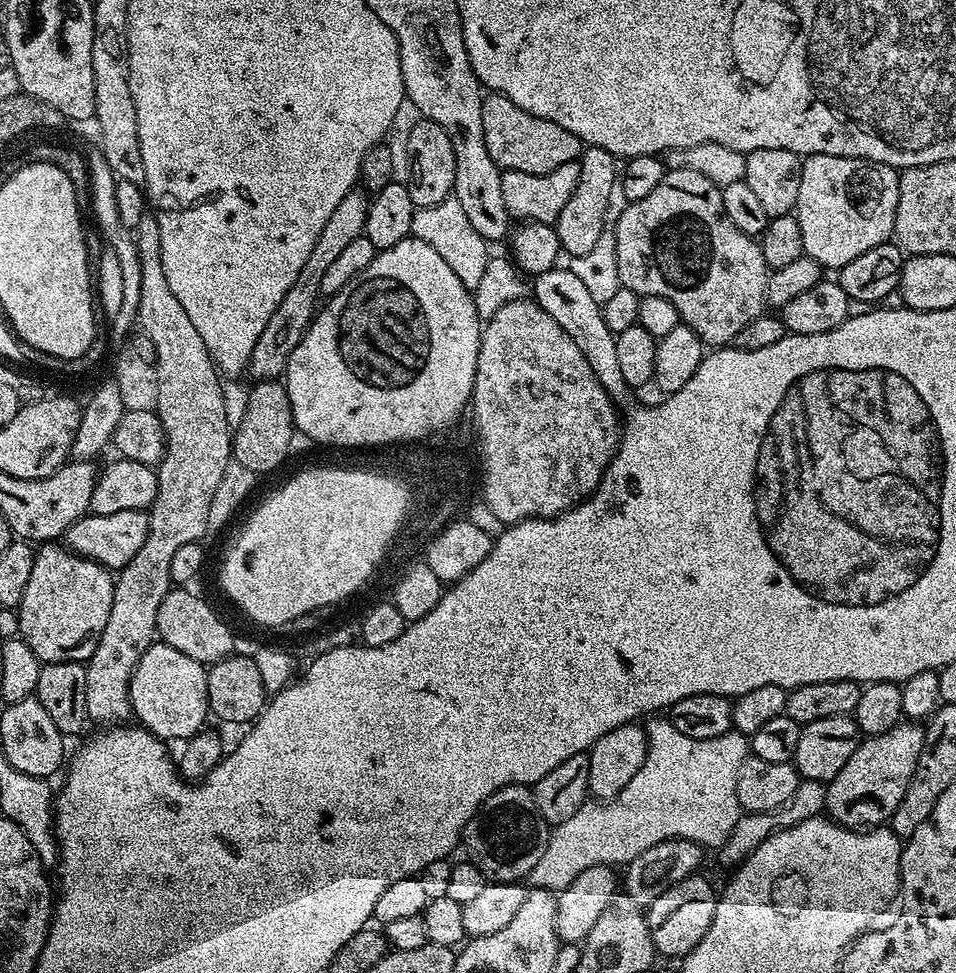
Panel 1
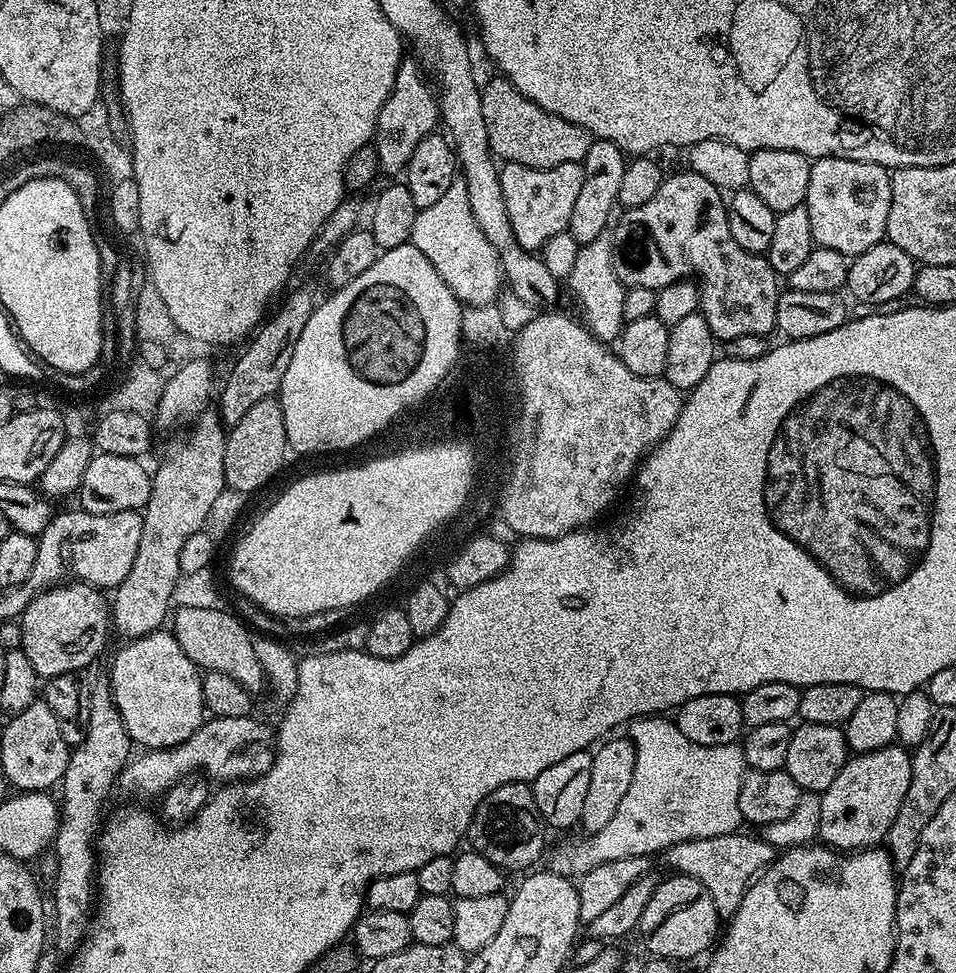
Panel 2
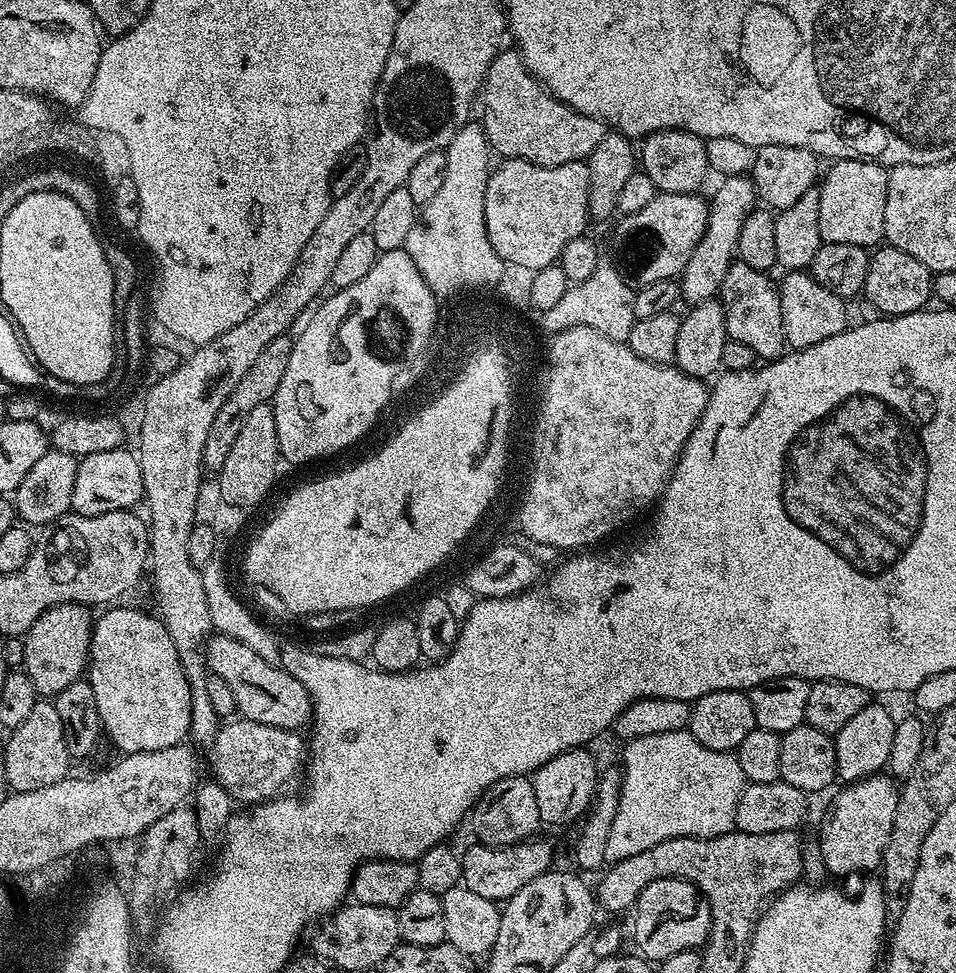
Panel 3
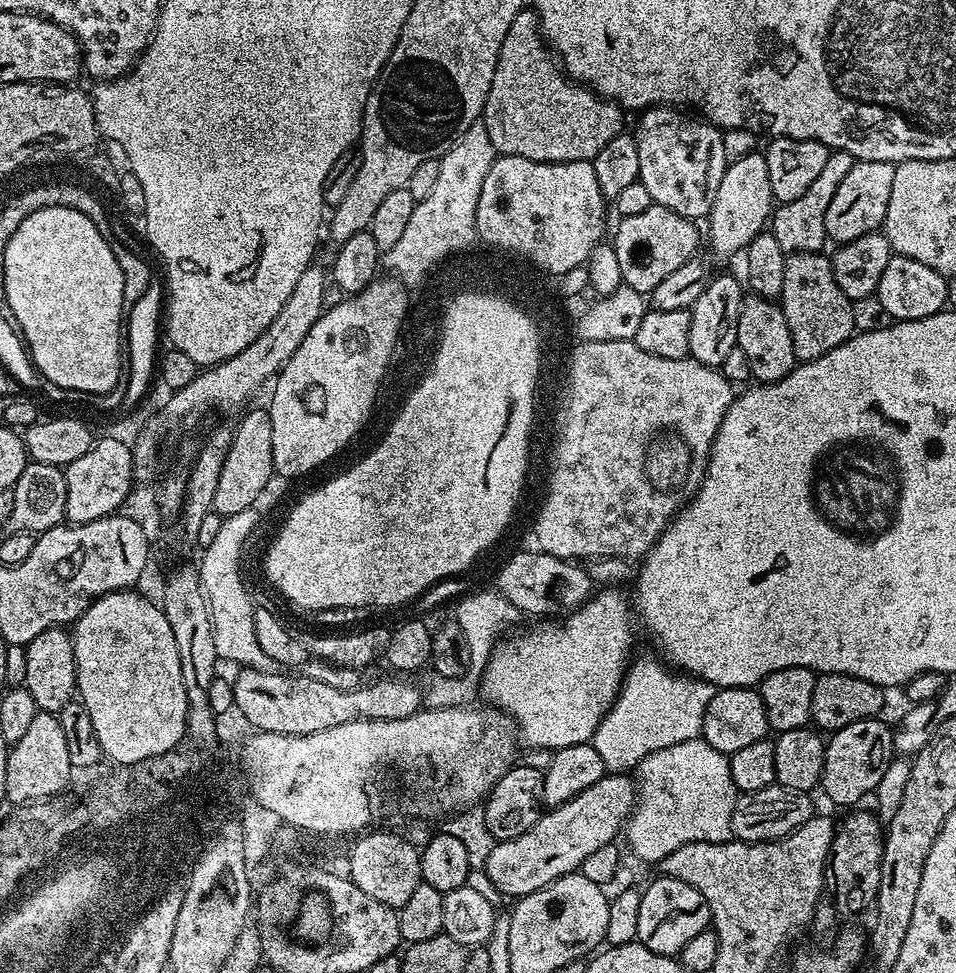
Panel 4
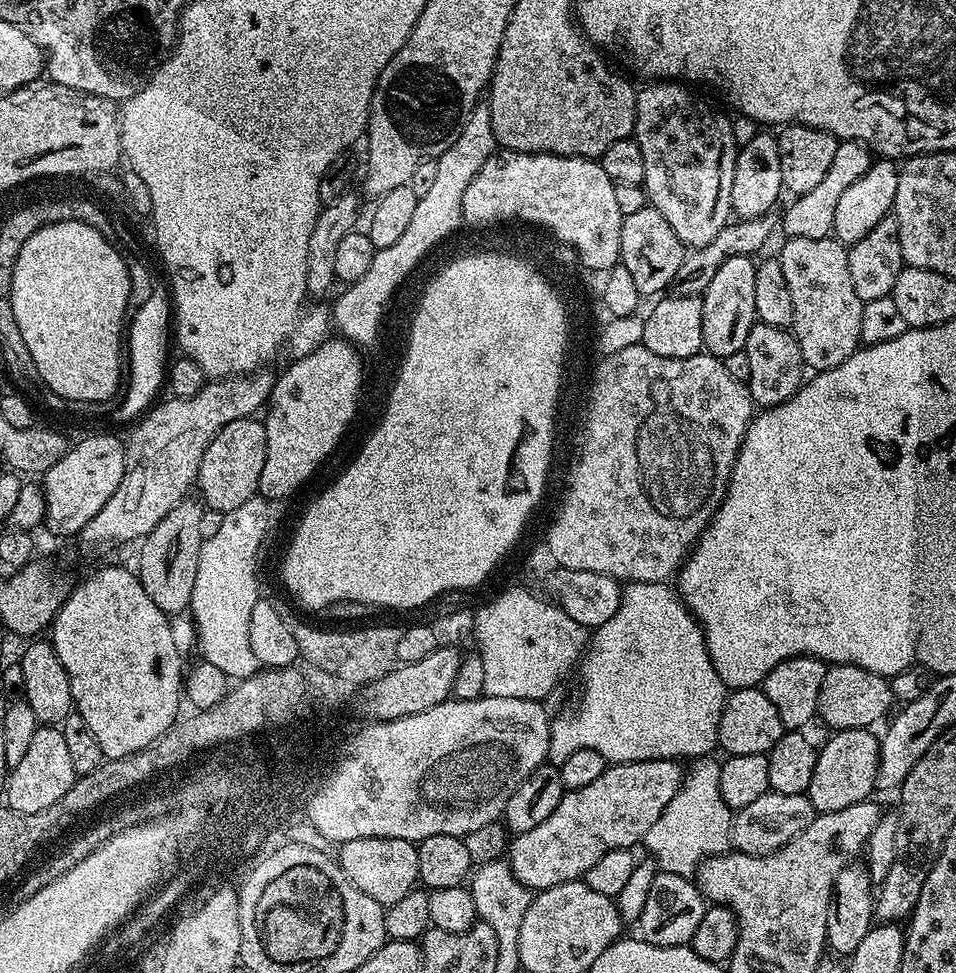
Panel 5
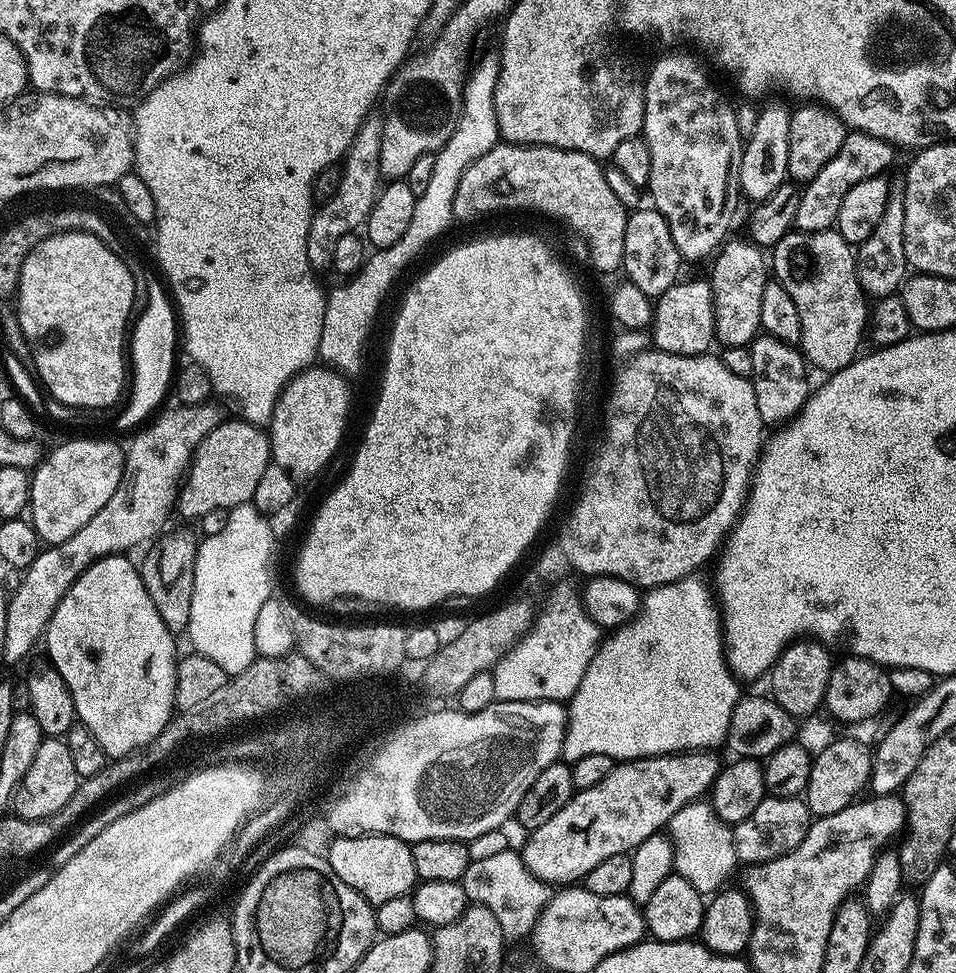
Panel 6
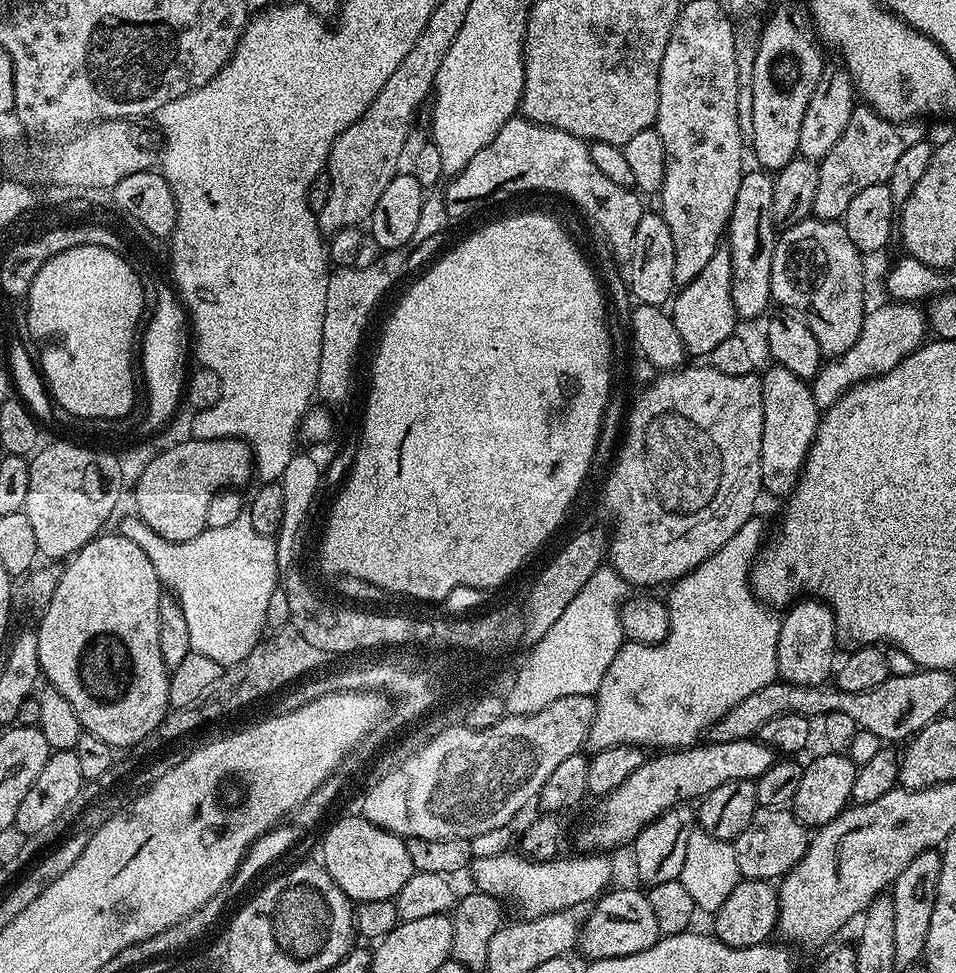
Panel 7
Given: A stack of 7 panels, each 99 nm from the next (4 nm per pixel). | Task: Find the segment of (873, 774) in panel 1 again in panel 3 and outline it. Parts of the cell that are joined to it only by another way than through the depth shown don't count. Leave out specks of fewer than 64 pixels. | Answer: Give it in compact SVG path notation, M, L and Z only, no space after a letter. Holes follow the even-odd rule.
M888 774L868 776L865 780L848 782L832 800L824 821L820 824L820 849L824 867L836 876L848 876L842 883L843 891L859 894L865 881L860 880L863 872L875 873L884 857L886 842L890 842L890 830L894 830L894 814L898 810L900 788Z

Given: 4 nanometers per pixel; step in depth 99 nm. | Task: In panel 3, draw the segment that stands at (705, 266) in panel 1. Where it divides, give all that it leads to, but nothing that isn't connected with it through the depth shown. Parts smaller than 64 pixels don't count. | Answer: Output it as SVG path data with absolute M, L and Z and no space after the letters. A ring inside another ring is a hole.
M695 192L686 194L659 193L650 206L638 210L638 214L630 214L623 217L616 228L616 256L618 259L619 272L632 286L658 282L658 278L667 280L679 277L683 272L690 254L700 246L700 240L708 225L708 210L710 207L707 199ZM734 262L726 274L718 293L720 305L724 307L724 318L729 340L746 342L750 350L761 361L777 360L785 355L786 341L782 330L782 310L780 309L780 290L768 272L754 270L754 266L746 266Z

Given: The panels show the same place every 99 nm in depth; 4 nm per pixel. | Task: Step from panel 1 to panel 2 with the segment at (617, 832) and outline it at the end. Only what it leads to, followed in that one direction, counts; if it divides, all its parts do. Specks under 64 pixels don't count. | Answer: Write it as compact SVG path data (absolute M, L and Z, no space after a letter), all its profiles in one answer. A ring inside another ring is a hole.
M663 715L638 716L628 721L626 735L636 748L634 778L630 790L622 798L614 818L606 826L597 828L588 840L576 840L573 844L564 844L556 852L551 867L562 876L579 877L602 862L614 862L618 858L635 856L655 857L655 852L667 853L678 842L690 842L698 838L718 838L722 834L741 831L742 810L738 810L738 790L746 775L744 750L739 743L726 746L698 746L690 742L682 730L671 719Z

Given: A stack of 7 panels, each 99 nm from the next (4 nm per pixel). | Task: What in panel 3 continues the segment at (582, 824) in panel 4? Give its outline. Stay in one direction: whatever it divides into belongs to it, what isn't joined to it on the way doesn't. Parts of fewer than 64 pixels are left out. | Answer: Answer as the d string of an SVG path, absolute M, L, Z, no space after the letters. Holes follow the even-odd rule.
M533 838L524 840L514 846L492 848L489 844L473 843L473 848L463 849L460 861L462 862L461 885L466 890L474 890L482 898L490 898L497 902L506 902L526 882L534 882L543 872L549 871L552 864L552 844L548 840Z

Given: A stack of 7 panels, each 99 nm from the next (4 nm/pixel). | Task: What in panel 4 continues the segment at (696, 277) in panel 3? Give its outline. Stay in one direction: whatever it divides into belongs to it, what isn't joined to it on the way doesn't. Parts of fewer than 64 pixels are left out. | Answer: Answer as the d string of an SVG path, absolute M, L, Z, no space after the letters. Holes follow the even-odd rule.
M752 151L744 157L733 159L726 174L722 174L722 183L718 194L714 194L714 206L706 218L706 244L712 247L716 256L736 256L747 249L748 243L765 231L774 211L774 201L770 190L770 174L766 171L766 158L759 151Z

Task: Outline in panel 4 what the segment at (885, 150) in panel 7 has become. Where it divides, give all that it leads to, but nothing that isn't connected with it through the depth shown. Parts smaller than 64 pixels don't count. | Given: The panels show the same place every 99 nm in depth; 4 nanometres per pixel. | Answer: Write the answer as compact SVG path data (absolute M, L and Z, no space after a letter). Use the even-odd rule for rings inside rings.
M839 150L829 151L826 163L818 174L818 179L807 188L802 198L794 198L794 202L779 205L770 217L770 231L774 238L778 238L778 246L786 254L793 252L825 251L824 244L828 240L826 234L826 210L830 207L830 198L834 198L834 190L838 190L842 178L850 174L854 157L849 152Z

